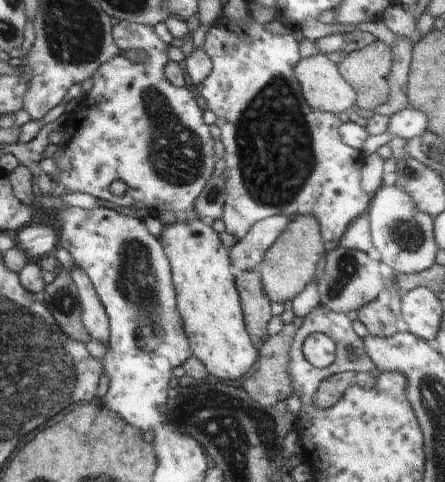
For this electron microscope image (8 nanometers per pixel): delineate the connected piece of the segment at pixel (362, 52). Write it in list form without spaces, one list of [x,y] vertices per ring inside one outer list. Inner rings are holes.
[[[378,39],[346,54],[339,63],[341,76],[357,90],[358,110],[373,110],[389,98],[392,64],[390,46]]]

